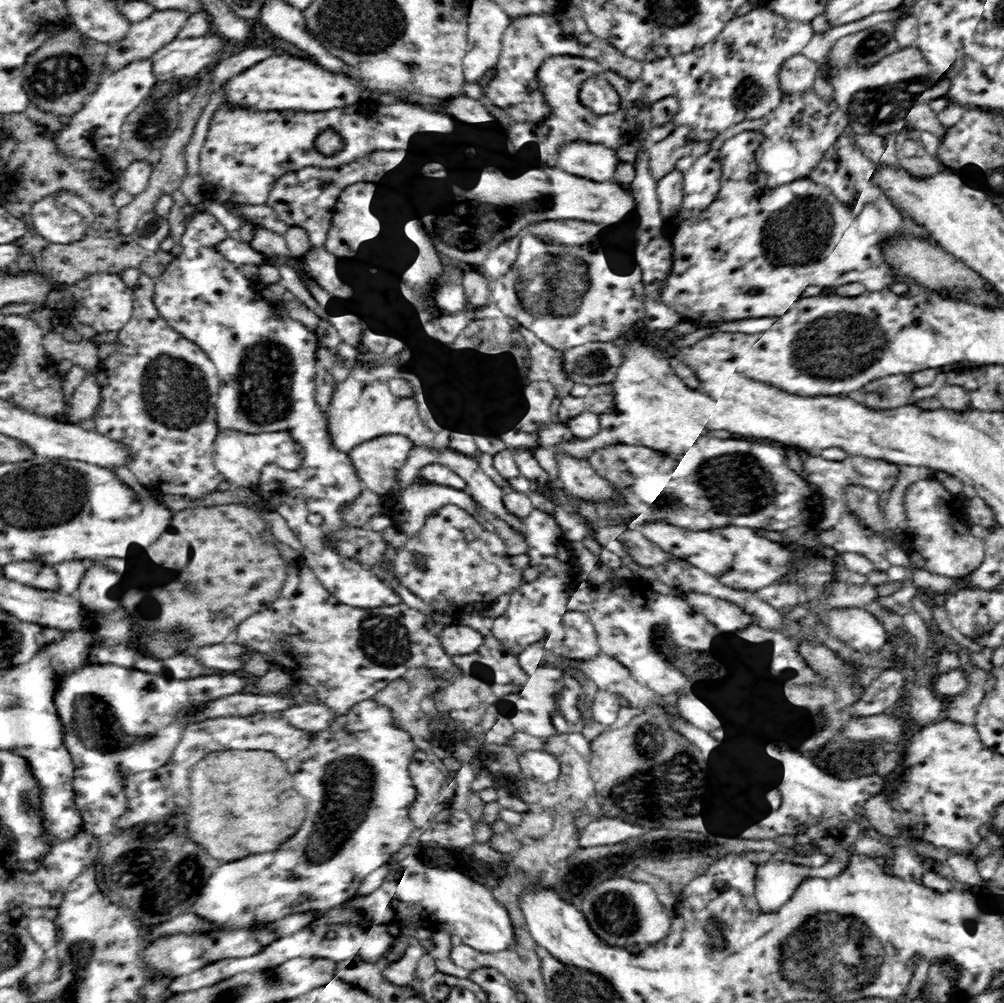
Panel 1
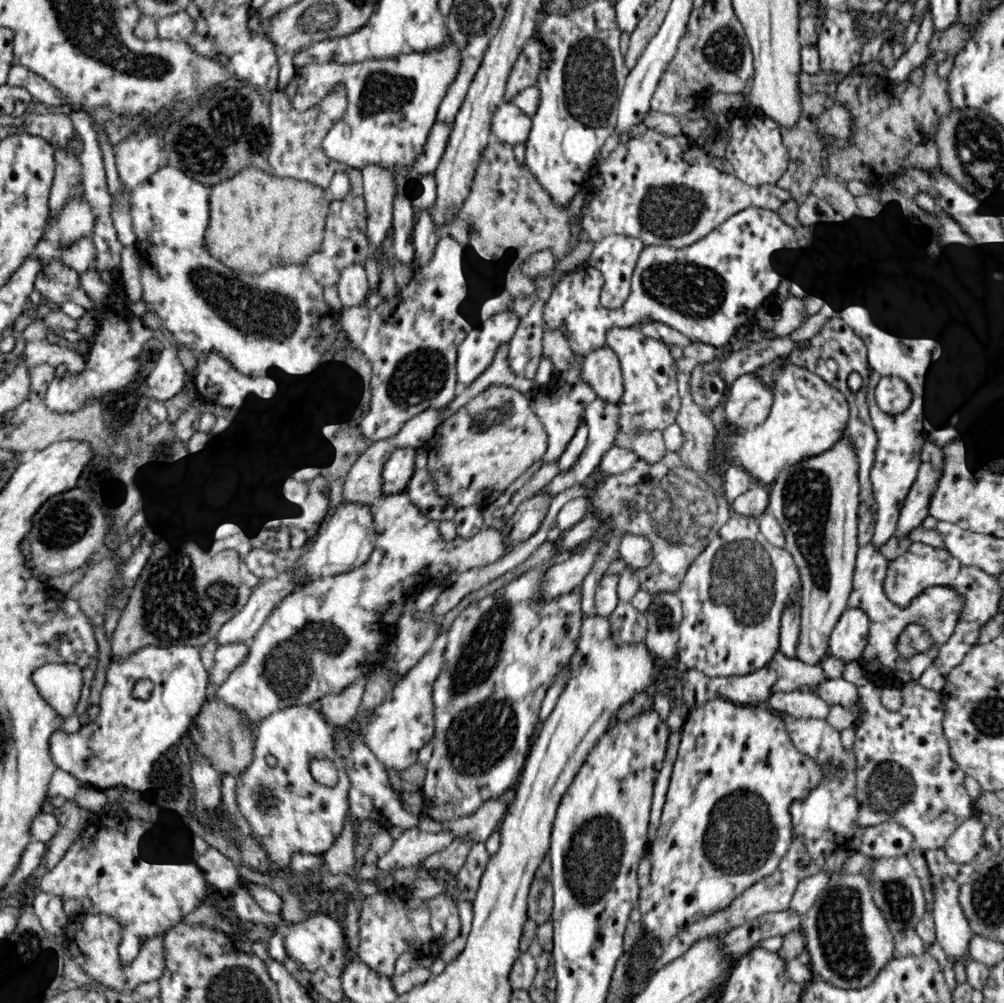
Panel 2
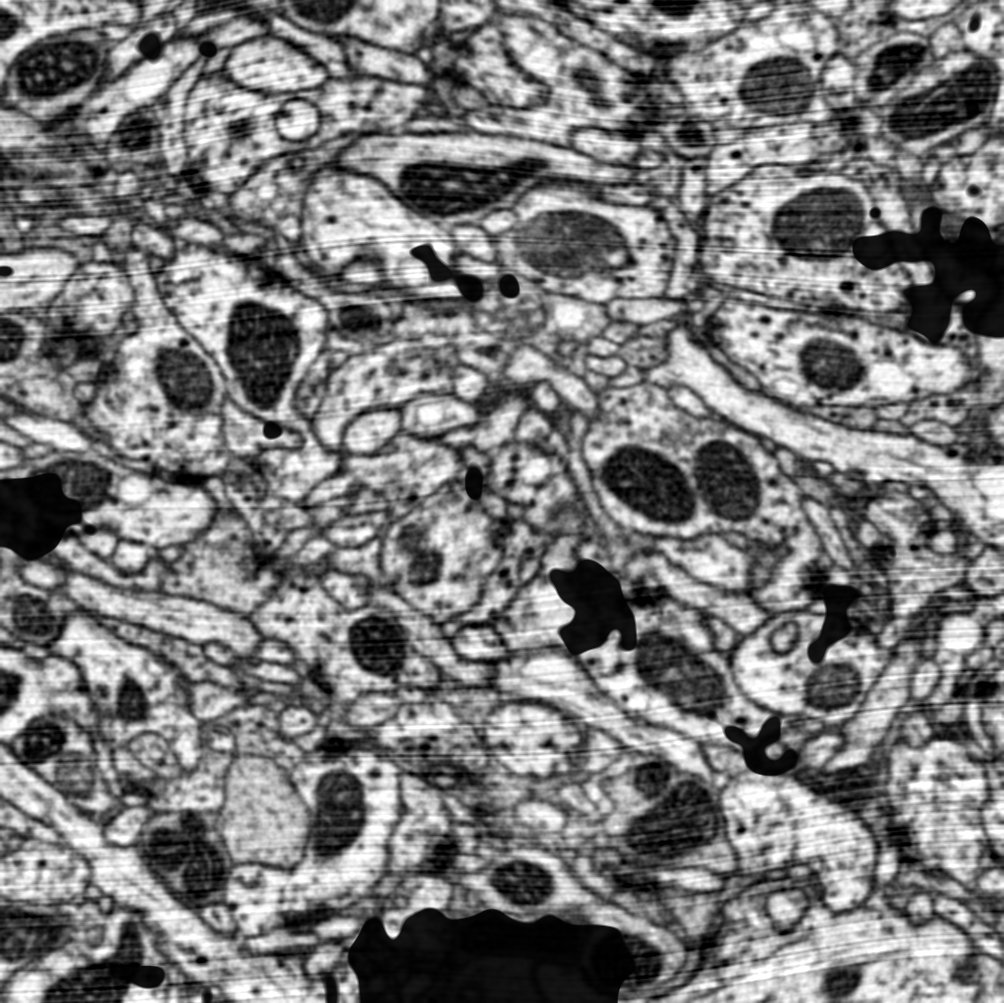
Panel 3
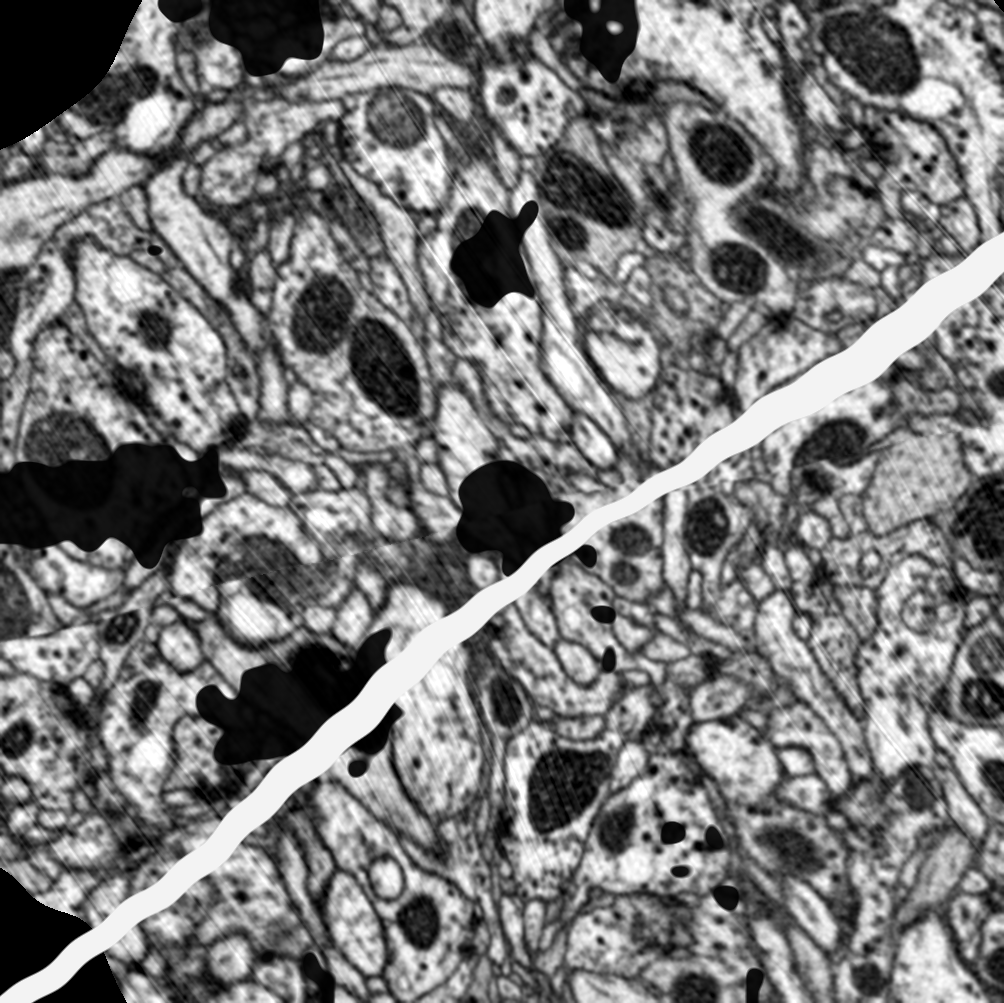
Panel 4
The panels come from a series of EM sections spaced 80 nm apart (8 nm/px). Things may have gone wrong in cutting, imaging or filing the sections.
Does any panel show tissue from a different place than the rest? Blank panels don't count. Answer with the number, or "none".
none

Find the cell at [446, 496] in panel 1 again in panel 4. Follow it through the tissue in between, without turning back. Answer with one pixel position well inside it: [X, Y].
[582, 606]

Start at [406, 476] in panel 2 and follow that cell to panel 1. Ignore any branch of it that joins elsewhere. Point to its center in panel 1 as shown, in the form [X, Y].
[459, 640]

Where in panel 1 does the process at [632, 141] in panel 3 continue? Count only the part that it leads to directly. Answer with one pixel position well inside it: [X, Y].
[598, 163]

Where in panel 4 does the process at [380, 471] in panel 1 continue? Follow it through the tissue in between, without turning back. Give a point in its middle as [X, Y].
[579, 664]

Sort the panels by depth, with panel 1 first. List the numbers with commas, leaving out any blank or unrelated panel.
1, 2, 3, 4

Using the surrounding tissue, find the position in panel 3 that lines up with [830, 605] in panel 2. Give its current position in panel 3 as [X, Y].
[566, 159]

